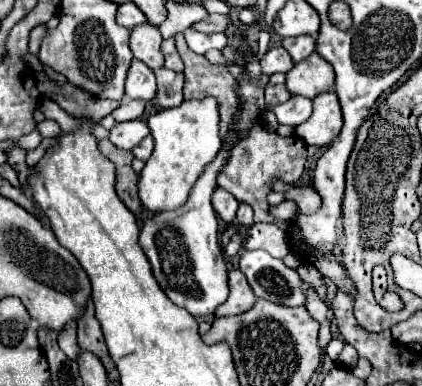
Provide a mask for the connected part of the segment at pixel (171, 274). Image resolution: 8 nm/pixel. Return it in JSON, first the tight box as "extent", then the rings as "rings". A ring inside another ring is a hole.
{"extent":[140,142,230,316],"rings":[[[230,142],[218,152],[214,162],[194,184],[188,202],[174,212],[160,212],[148,218],[140,230],[140,246],[146,252],[154,278],[166,296],[192,316],[214,316],[214,310],[228,298],[228,268],[218,242],[218,216],[210,204],[212,190],[216,188],[216,174],[226,164],[226,150]]]}

